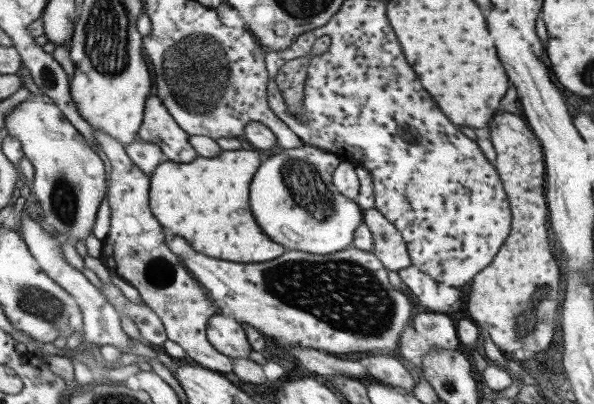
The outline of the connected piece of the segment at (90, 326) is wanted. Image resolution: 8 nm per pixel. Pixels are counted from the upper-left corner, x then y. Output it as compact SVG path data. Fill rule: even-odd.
M22 213L22 230L21 237L25 240L32 256L37 260L39 267L46 272L52 281L64 288L66 292L72 295L72 298L78 303L82 311L83 318L83 338L88 343L95 343L99 346L104 344L112 344L121 352L125 352L126 345L130 338L124 331L121 325L122 316L119 312L107 301L107 298L98 291L96 286L93 286L82 274L81 270L71 266L64 257L62 252L62 244L54 238L52 234L44 230L42 226L32 220L31 217L24 216Z

